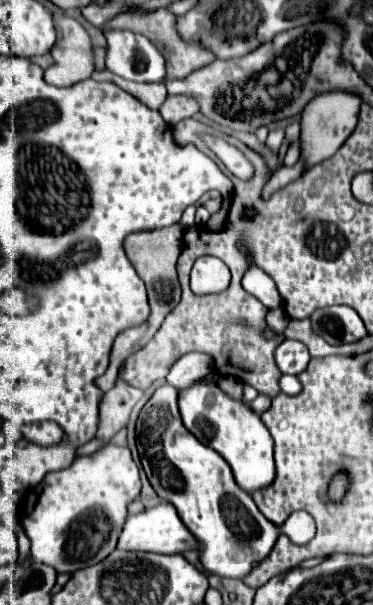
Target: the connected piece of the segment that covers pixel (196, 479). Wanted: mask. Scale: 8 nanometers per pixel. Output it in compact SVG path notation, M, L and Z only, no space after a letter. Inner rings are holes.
M201 352L181 356L169 370L167 382L155 390L137 420L137 450L143 470L159 494L177 508L179 518L189 532L199 540L199 560L203 568L221 578L243 580L259 560L265 560L273 550L281 530L271 524L255 506L247 492L241 492L229 472L229 464L217 452L201 444L181 422L177 408L177 390L193 386L213 370L213 360Z

